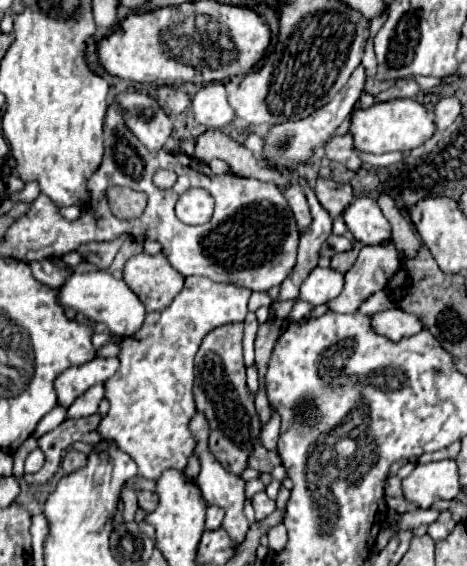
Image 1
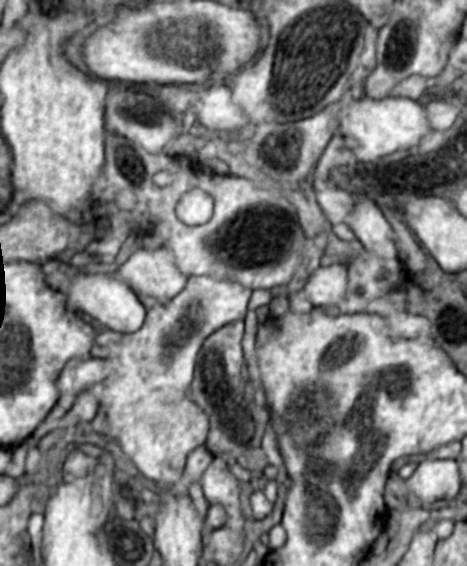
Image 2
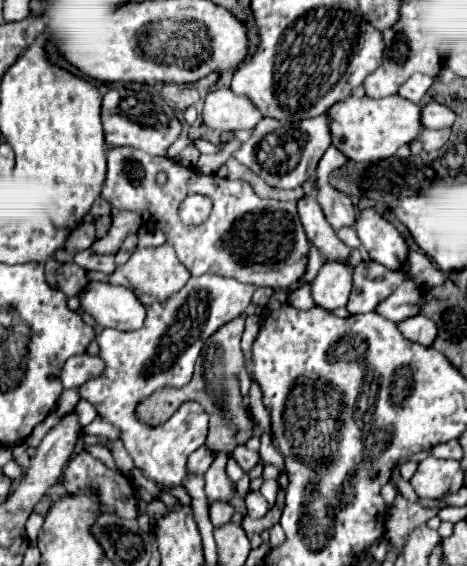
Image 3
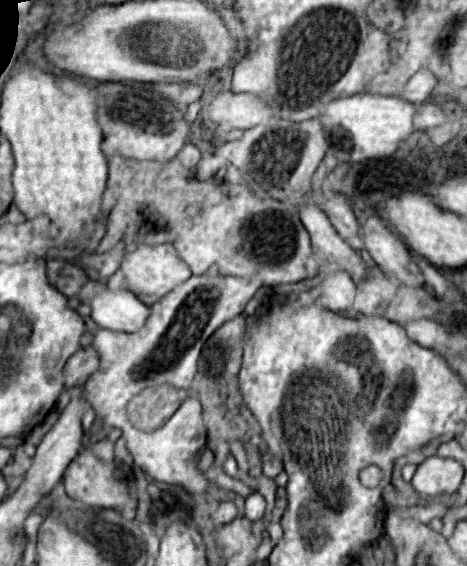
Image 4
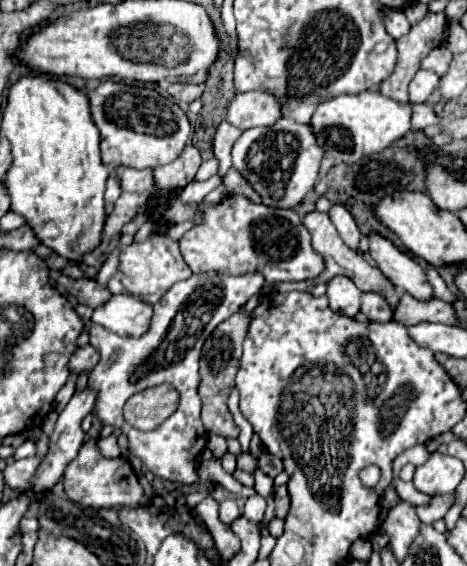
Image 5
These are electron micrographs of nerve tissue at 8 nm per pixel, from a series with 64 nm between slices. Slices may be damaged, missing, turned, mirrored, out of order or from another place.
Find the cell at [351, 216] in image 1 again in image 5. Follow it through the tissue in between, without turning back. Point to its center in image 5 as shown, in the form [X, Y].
[397, 267]

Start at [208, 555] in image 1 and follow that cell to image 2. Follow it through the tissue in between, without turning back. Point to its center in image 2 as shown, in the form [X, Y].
[228, 546]

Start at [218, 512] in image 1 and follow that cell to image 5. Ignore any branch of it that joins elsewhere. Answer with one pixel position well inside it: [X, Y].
[229, 513]

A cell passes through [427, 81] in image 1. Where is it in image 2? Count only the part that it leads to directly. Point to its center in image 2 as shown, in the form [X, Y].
[451, 74]

